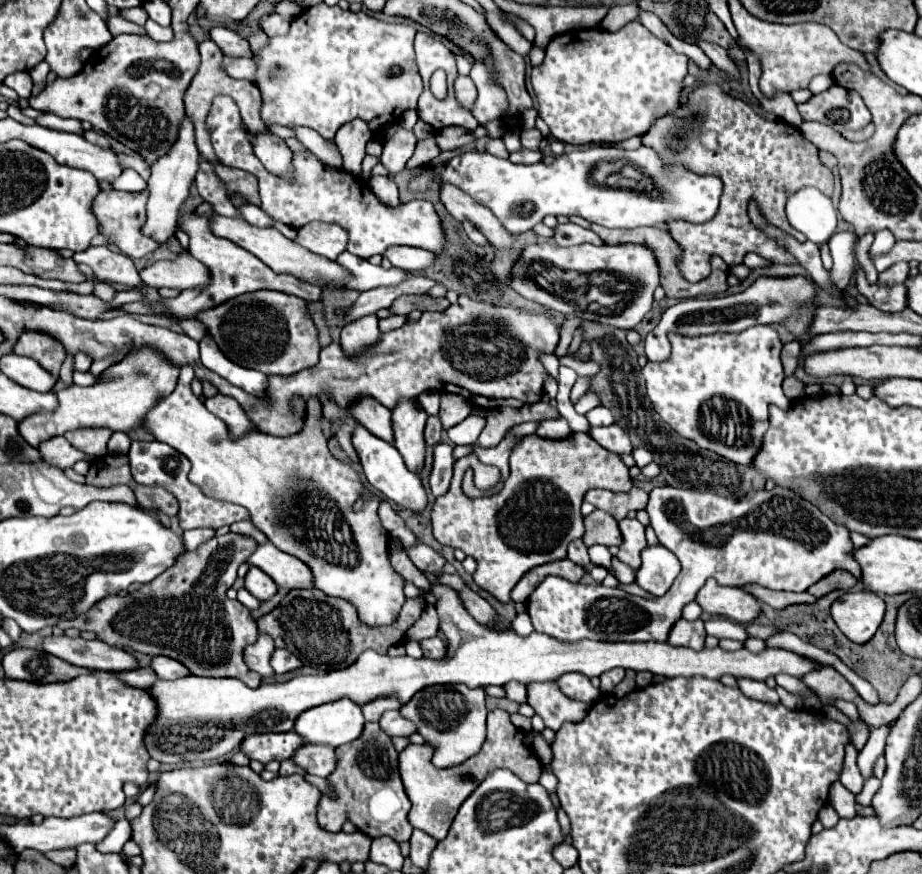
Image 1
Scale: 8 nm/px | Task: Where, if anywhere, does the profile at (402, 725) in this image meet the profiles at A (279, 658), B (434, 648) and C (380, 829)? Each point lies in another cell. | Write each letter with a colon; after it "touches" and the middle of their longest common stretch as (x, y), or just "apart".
A: apart
B: apart
C: touches (384, 730)

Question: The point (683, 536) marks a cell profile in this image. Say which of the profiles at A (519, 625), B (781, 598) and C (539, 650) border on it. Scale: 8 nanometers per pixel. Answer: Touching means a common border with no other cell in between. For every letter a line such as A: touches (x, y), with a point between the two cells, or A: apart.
A: touches (530, 620)
B: touches (772, 589)
C: touches (596, 639)

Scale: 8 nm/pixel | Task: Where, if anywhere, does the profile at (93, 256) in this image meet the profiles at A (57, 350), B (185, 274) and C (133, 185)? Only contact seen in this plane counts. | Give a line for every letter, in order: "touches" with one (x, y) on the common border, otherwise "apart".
A: apart
B: touches (139, 276)
C: apart

